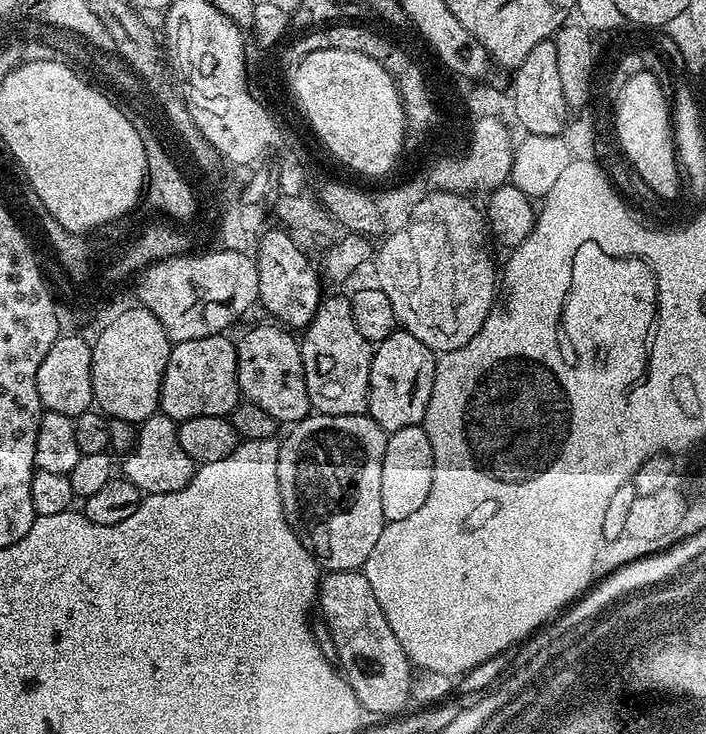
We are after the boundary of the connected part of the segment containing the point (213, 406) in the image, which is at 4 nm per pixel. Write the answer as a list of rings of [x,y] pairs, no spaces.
[[[227,335],[194,338],[190,342],[173,344],[172,353],[166,362],[162,386],[160,387],[159,411],[165,412],[177,422],[203,416],[228,416],[242,400],[238,386],[238,366],[236,365],[236,346]]]

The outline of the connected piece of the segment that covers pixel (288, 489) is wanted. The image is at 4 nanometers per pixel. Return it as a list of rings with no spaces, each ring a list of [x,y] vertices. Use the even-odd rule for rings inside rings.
[[[309,414],[300,423],[291,425],[289,432],[292,433],[285,440],[281,439],[279,441],[280,453],[276,463],[278,486],[282,494],[282,510],[284,511],[286,522],[292,527],[294,534],[302,542],[304,549],[316,557],[321,569],[328,572],[354,572],[363,569],[370,552],[377,545],[378,538],[381,537],[386,523],[382,514],[382,458],[386,454],[388,433],[367,414],[363,416],[321,416],[319,414]]]

